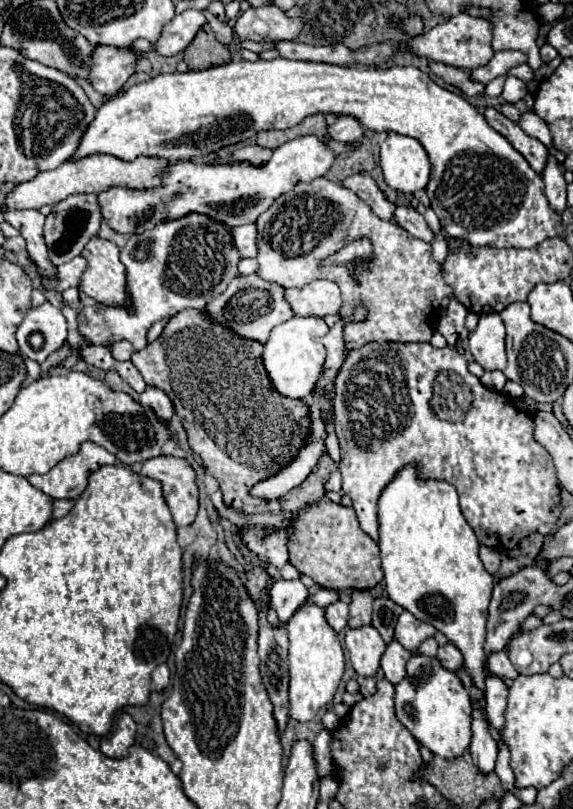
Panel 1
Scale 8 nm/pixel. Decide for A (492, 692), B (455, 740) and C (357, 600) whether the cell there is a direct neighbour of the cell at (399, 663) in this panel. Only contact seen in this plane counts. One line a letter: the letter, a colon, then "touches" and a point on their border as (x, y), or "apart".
A: apart
B: touches (406, 669)
C: apart

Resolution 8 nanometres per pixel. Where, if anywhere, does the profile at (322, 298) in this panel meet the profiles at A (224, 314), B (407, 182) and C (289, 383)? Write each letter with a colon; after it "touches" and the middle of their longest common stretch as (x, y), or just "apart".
A: touches (287, 302)
B: apart
C: touches (308, 316)

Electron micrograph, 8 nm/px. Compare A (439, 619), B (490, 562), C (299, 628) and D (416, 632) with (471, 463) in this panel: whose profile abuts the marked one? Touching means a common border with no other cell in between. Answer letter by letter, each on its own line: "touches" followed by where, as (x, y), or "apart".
A: touches (427, 477)
B: touches (491, 546)
C: apart
D: apart

